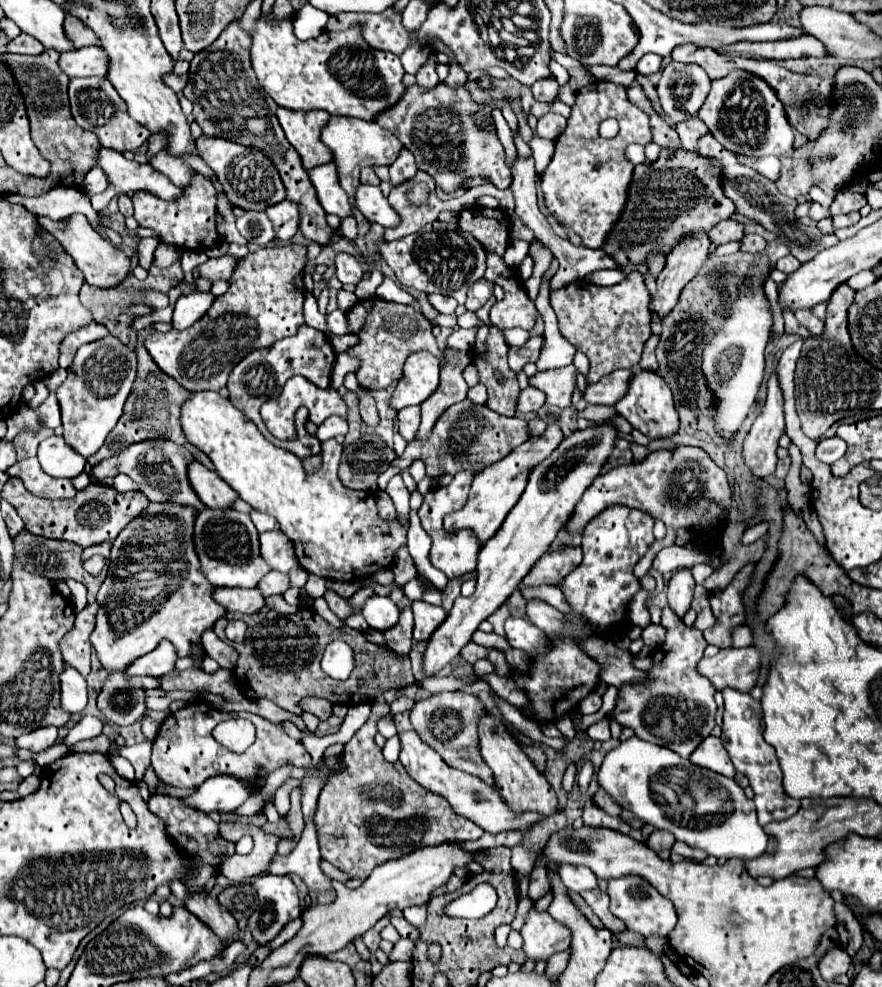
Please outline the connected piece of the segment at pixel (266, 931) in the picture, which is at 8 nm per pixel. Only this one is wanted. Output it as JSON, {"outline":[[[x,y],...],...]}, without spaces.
{"outline":[[[266,875],[254,881],[258,891],[258,909],[248,919],[248,929],[256,945],[270,943],[292,919],[298,919],[300,899],[296,885],[288,875]]]}

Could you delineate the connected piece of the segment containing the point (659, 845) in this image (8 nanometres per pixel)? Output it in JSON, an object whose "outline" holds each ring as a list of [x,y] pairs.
{"outline":[[[654,831],[648,839],[648,847],[652,851],[662,851],[662,849],[670,849],[674,845],[674,835],[670,835],[670,831]]]}

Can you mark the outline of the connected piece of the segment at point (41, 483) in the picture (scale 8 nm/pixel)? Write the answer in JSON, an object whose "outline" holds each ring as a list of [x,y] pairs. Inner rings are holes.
{"outline":[[[28,457],[14,463],[10,469],[6,469],[6,473],[10,477],[22,479],[26,483],[26,489],[36,497],[70,499],[76,495],[76,489],[72,487],[72,479],[56,479],[46,475],[36,457]]]}

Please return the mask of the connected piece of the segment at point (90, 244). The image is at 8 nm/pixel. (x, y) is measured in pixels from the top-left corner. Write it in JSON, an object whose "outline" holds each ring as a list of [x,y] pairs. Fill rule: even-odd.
{"outline":[[[72,215],[72,217],[64,219],[64,221],[52,221],[48,217],[38,217],[38,221],[42,223],[44,229],[52,231],[56,239],[62,239],[62,245],[72,255],[76,267],[82,271],[88,285],[110,289],[110,287],[120,285],[126,279],[126,275],[130,273],[130,259],[126,257],[126,253],[122,253],[120,249],[110,245],[106,239],[102,239],[90,227],[90,223],[88,223],[88,219],[84,215]]]}

